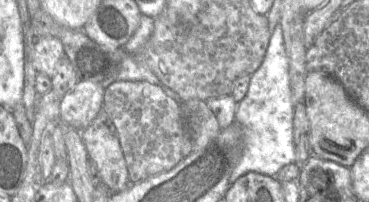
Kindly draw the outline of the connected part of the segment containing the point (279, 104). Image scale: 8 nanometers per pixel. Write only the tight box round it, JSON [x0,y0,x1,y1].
[229,23,296,186]

